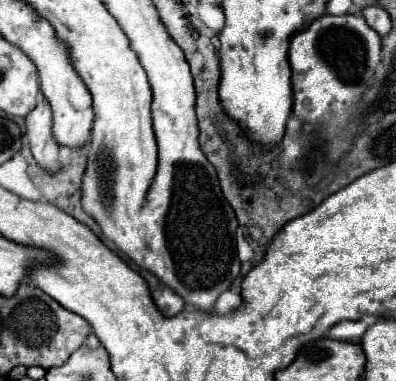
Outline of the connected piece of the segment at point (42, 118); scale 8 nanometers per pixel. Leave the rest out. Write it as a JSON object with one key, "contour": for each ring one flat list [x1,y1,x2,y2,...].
{"contour":[[40,100,24,120,26,120,26,136,30,140,30,148,36,162,46,170,56,172,60,168,58,164,60,146,58,142,54,142,52,136,52,114,48,102]]}

